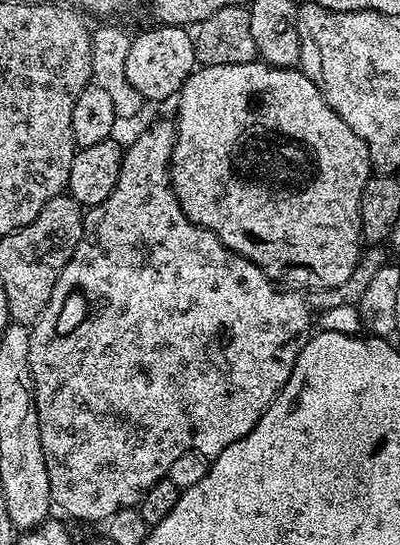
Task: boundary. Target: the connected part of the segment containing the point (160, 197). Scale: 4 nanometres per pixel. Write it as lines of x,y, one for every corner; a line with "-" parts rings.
161,119
158,123
151,124
130,147
124,148
119,181
115,181
115,189
111,189
107,201
99,201
99,205
84,212
83,237
71,261
67,261
63,273
59,273
55,289
51,289
51,301
47,301
47,309
43,309
29,332
29,364
33,378
33,396
39,413
39,437
47,465
49,497
56,510
58,507
71,518
82,519
85,523
101,525
115,513
119,513
119,509
137,507
147,489
168,476
175,457
188,451
216,457
223,453
223,449
227,449
227,445
247,437
247,433
255,429
259,417
263,417
271,401
275,401
283,385
291,377
295,361
303,345
307,345
311,334
311,308
304,294
293,289
282,289
265,276
263,269
259,269
239,253
227,249
223,241
215,237
215,233
191,222
185,216
181,202
177,200
173,185
169,181
169,161
173,156
174,142
174,124
170,120
168,123

